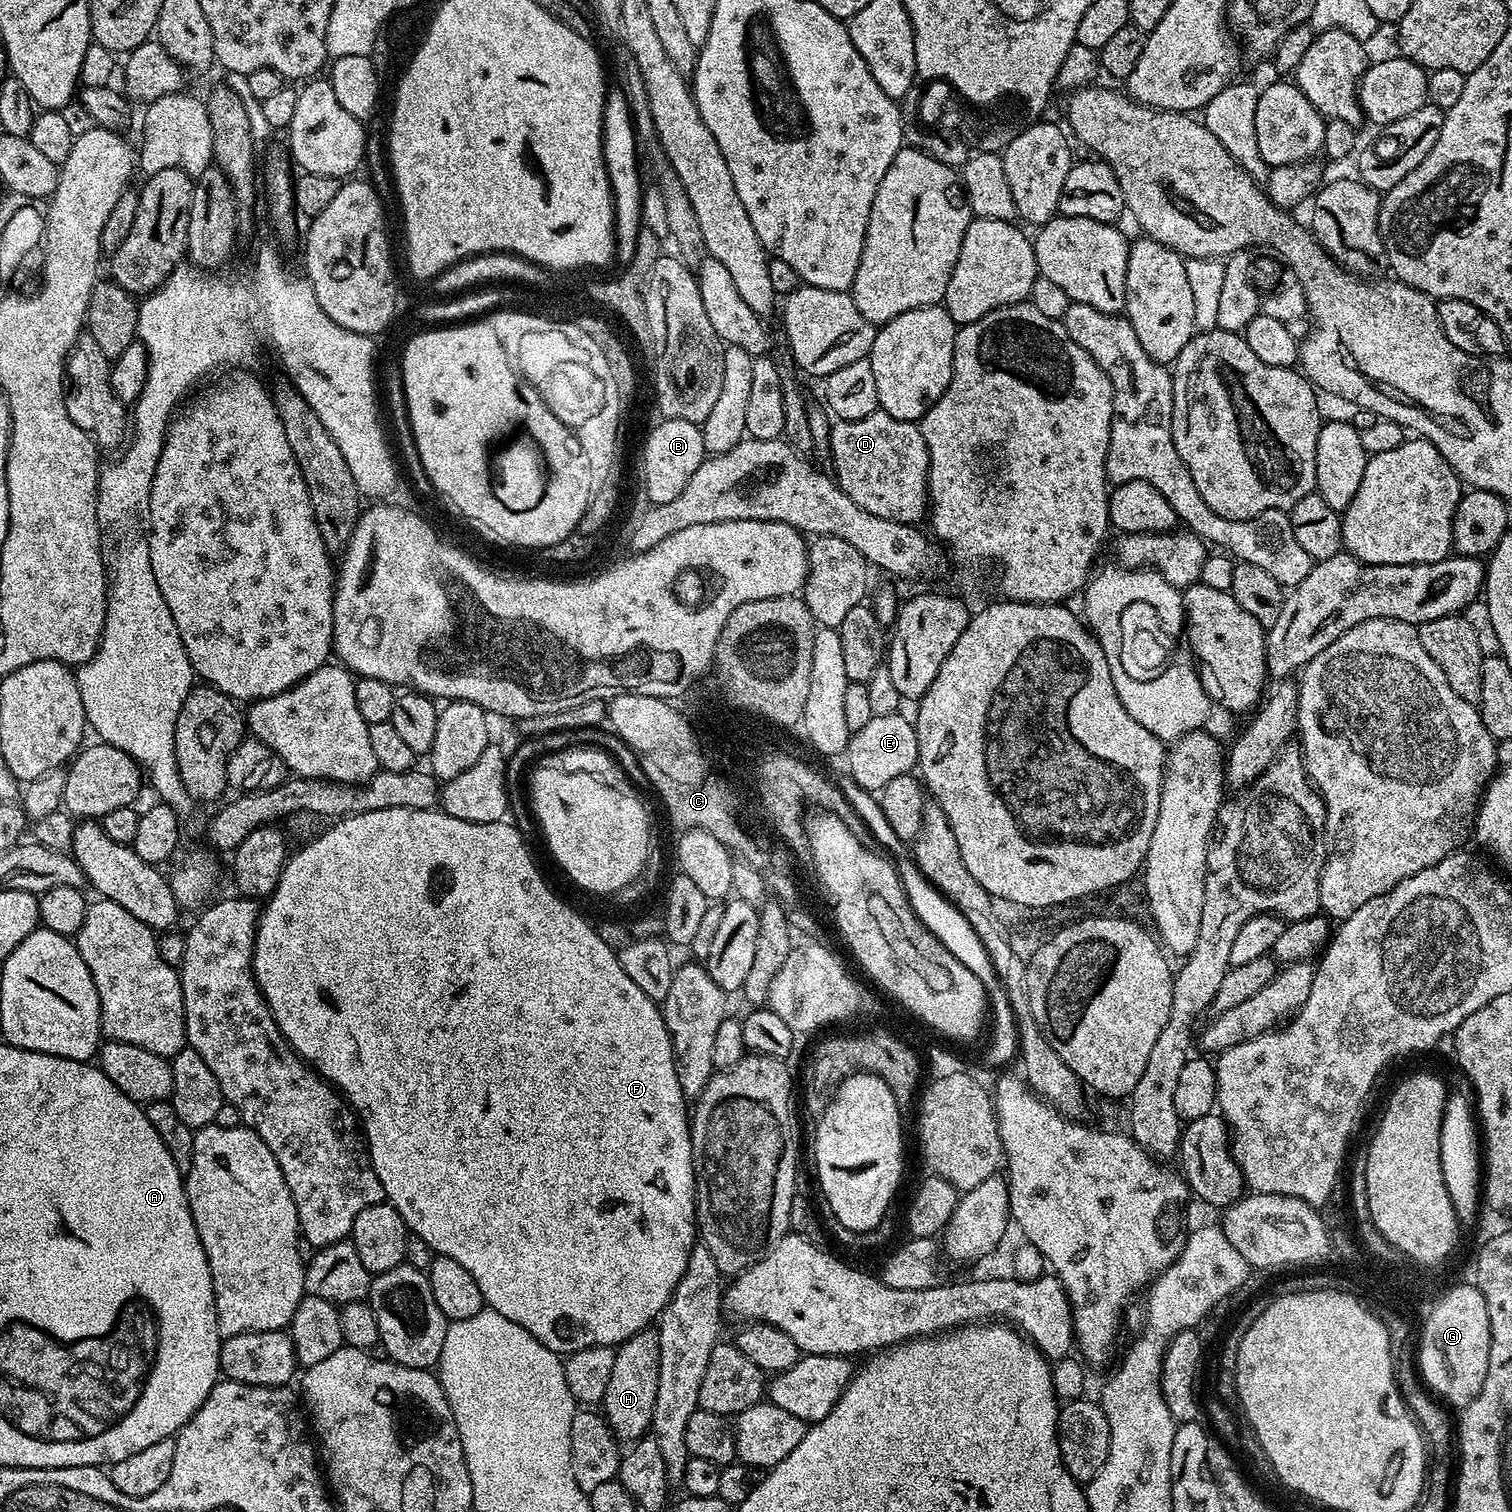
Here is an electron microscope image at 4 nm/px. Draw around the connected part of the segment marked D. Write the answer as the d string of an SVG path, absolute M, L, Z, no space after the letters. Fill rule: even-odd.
M877 410L874 414L870 414L866 418L858 418L857 420L836 420L832 424L832 433L828 436L828 450L830 453L830 461L832 460L831 471L834 473L834 479L840 488L850 498L854 498L854 502L858 502L858 506L862 506L862 510L866 510L869 514L874 514L878 518L890 518L890 522L902 522L903 524L921 523L920 519L925 519L926 513L930 508L928 499L928 447L920 433L919 423L910 420L899 420L890 414Z

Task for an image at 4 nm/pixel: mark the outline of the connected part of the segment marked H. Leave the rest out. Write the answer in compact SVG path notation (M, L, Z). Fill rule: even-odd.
M655 1327L643 1328L615 1349L613 1370L602 1399L602 1415L621 1441L635 1442L651 1429L654 1398L658 1398L660 1333Z

